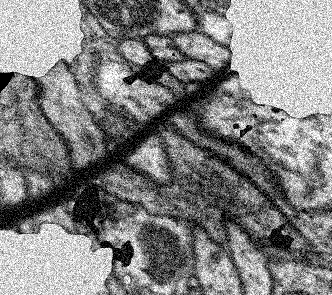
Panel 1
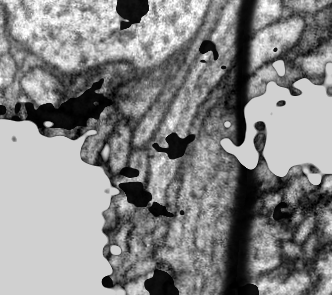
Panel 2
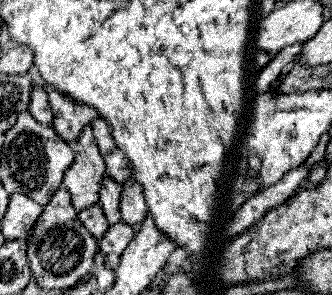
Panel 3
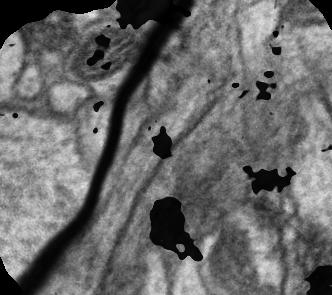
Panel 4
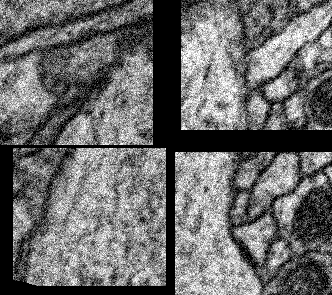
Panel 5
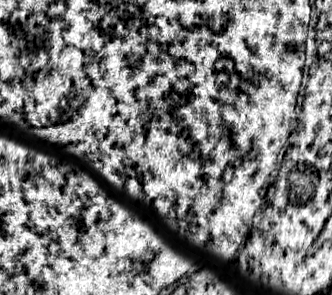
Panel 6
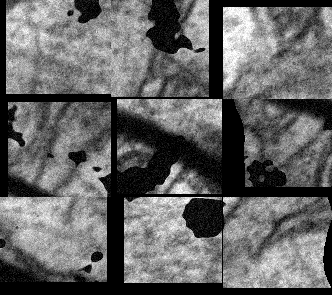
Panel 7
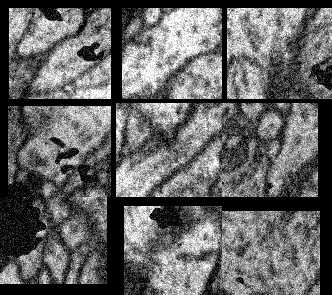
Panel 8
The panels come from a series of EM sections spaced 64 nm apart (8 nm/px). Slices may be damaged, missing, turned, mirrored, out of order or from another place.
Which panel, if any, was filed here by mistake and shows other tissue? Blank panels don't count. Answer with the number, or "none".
6

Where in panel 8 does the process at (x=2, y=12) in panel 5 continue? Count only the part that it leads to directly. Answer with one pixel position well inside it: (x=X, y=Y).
(x=201, y=24)

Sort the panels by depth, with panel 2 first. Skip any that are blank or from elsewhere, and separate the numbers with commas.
2, 4, 1, 8, 7, 3, 5

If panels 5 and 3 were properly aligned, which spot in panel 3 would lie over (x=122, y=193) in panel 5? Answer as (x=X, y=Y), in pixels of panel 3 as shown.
(x=209, y=82)

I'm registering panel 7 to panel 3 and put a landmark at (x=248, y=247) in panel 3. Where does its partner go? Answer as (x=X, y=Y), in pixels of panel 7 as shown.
(x=28, y=106)

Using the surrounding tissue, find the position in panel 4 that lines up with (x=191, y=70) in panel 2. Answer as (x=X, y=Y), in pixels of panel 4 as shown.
(x=106, y=204)

